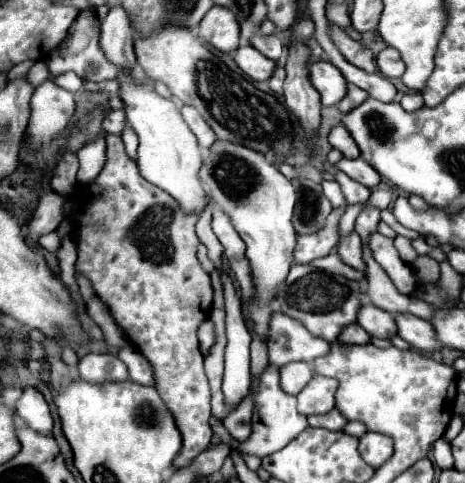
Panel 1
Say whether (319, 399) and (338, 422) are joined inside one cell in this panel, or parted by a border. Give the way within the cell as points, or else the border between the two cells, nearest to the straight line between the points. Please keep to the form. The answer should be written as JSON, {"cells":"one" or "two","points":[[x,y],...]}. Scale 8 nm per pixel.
{"cells":"two","points":[[307,416],[322,415],[331,412],[331,409],[336,408]]}

